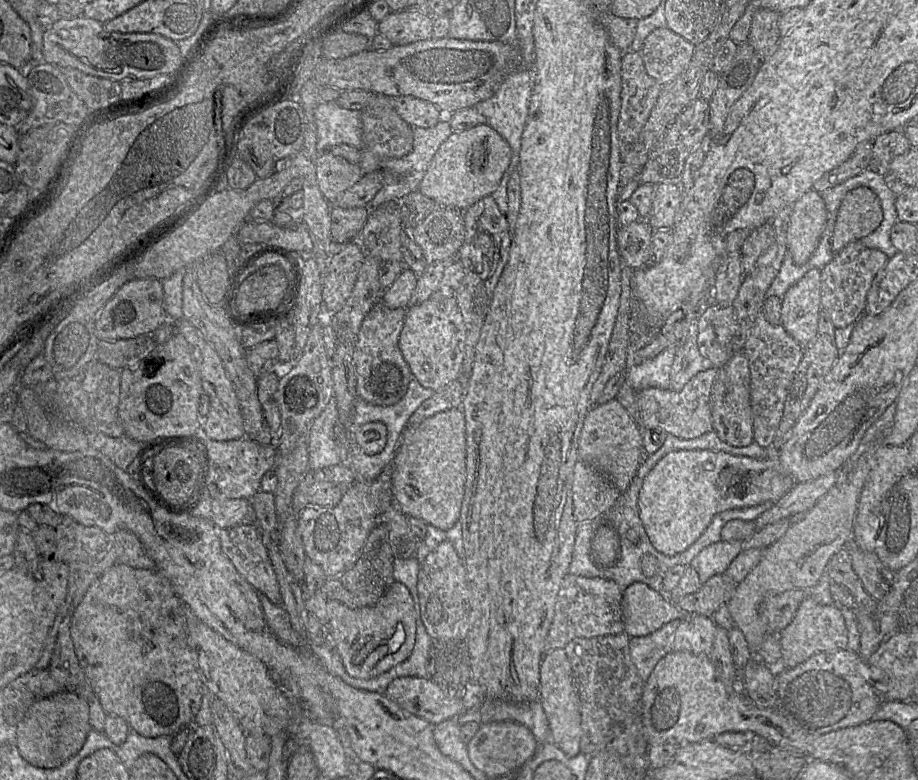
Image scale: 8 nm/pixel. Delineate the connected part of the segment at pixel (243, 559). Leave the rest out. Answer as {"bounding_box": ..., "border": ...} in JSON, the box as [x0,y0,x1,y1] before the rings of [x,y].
{"bounding_box":[218,523,283,605],"border":[[[257,523],[237,525],[232,528],[218,530],[218,536],[224,554],[235,566],[238,573],[250,583],[256,591],[266,595],[272,603],[283,605],[280,585],[268,549],[262,541],[262,532],[257,526]]]}

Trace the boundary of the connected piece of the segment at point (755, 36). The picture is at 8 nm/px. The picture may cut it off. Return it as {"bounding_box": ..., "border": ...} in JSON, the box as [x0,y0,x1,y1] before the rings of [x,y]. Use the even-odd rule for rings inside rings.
{"bounding_box":[747,9,782,62],"border":[[[759,9],[753,17],[747,42],[762,62],[775,53],[782,38],[779,31],[780,17],[779,12],[770,9]]]}

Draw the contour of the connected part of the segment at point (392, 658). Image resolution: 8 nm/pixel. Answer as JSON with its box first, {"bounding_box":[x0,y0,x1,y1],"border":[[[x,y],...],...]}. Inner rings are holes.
{"bounding_box":[328,582,417,679],"border":[[[394,582],[375,605],[352,609],[337,600],[328,602],[328,627],[331,644],[341,656],[347,673],[370,679],[404,662],[416,643],[417,624],[413,597],[403,583]]]}

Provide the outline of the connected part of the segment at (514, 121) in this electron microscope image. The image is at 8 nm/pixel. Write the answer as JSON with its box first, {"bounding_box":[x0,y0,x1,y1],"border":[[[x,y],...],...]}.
{"bounding_box":[473,69,534,214],"border":[[[520,69],[510,74],[493,96],[473,106],[486,117],[486,124],[496,130],[508,142],[512,150],[509,167],[504,173],[498,189],[492,193],[492,197],[504,214],[506,214],[508,210],[507,184],[510,175],[514,170],[519,170],[522,134],[529,113],[533,83],[534,76],[531,69]]]}

